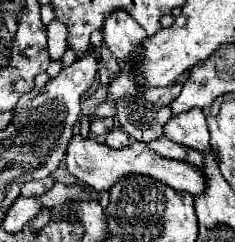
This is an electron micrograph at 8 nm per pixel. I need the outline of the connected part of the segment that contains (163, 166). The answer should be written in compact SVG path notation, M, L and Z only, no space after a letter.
M75 135L69 143L65 163L73 177L81 179L89 187L95 187L97 191L109 191L111 185L117 183L123 175L149 175L157 181L167 183L175 191L187 191L191 195L199 195L205 189L205 177L203 177L201 169L197 169L189 163L183 163L183 161L165 159L165 157L157 155L155 151L151 151L145 143L133 143L123 149L109 149L107 145L101 145L93 139L83 139L83 137Z

